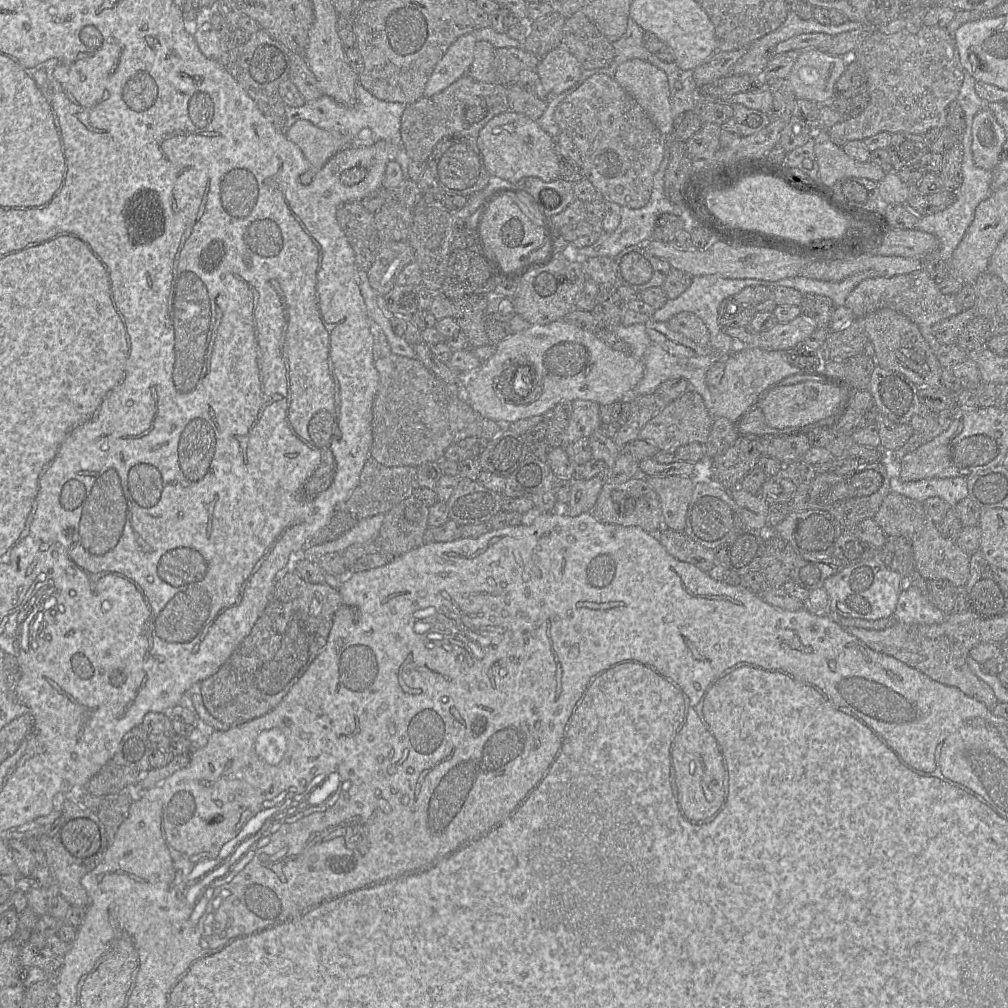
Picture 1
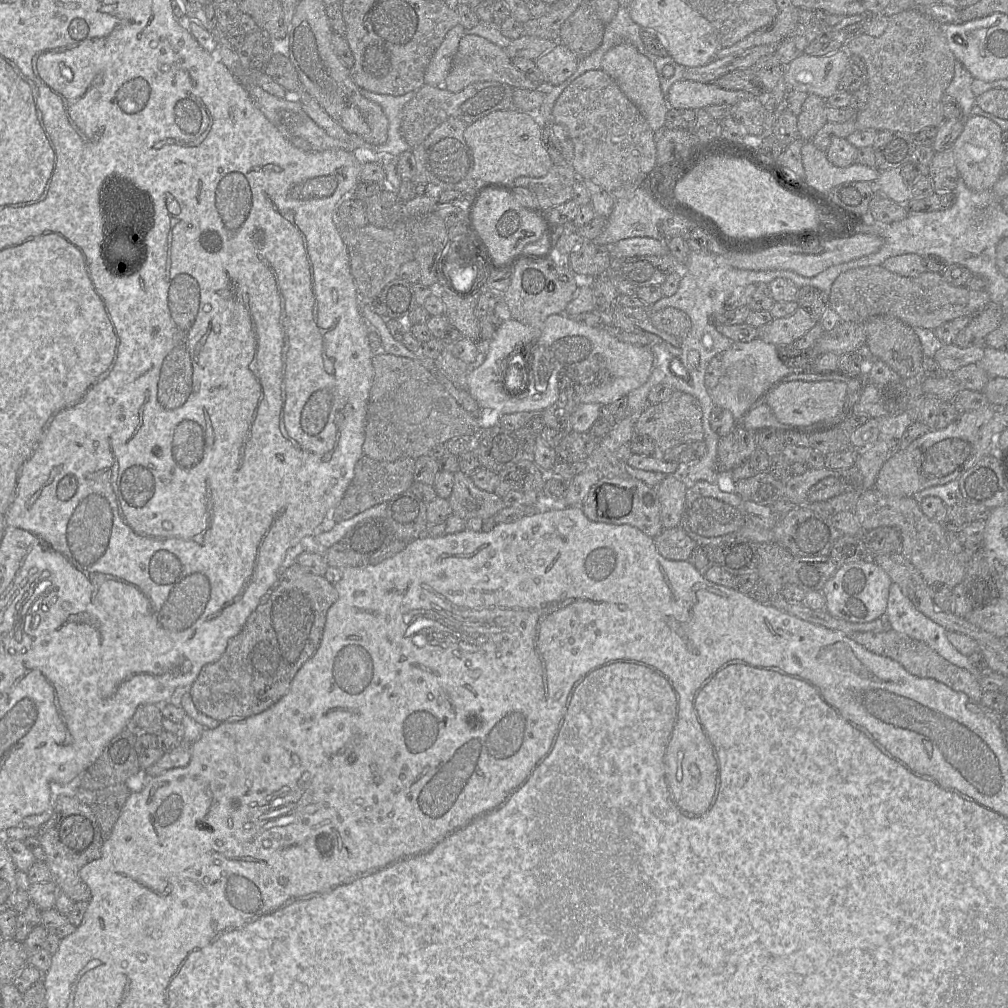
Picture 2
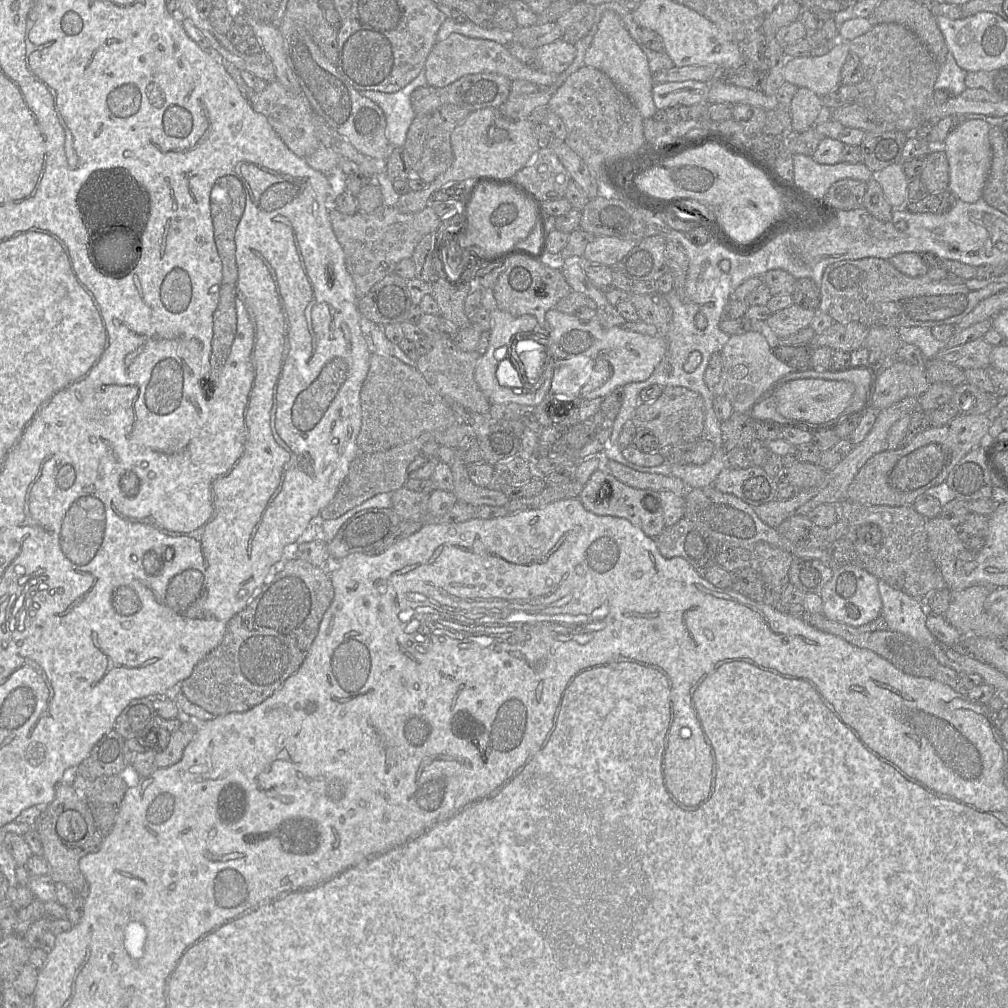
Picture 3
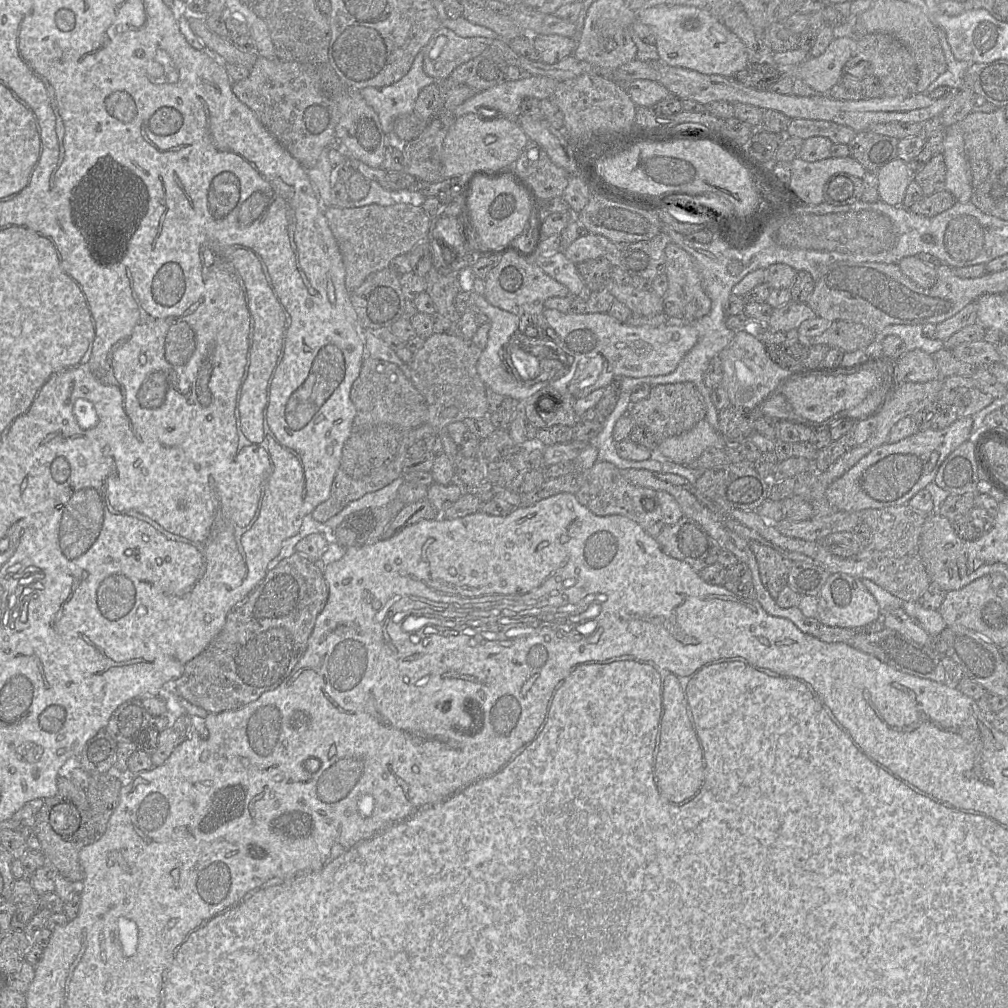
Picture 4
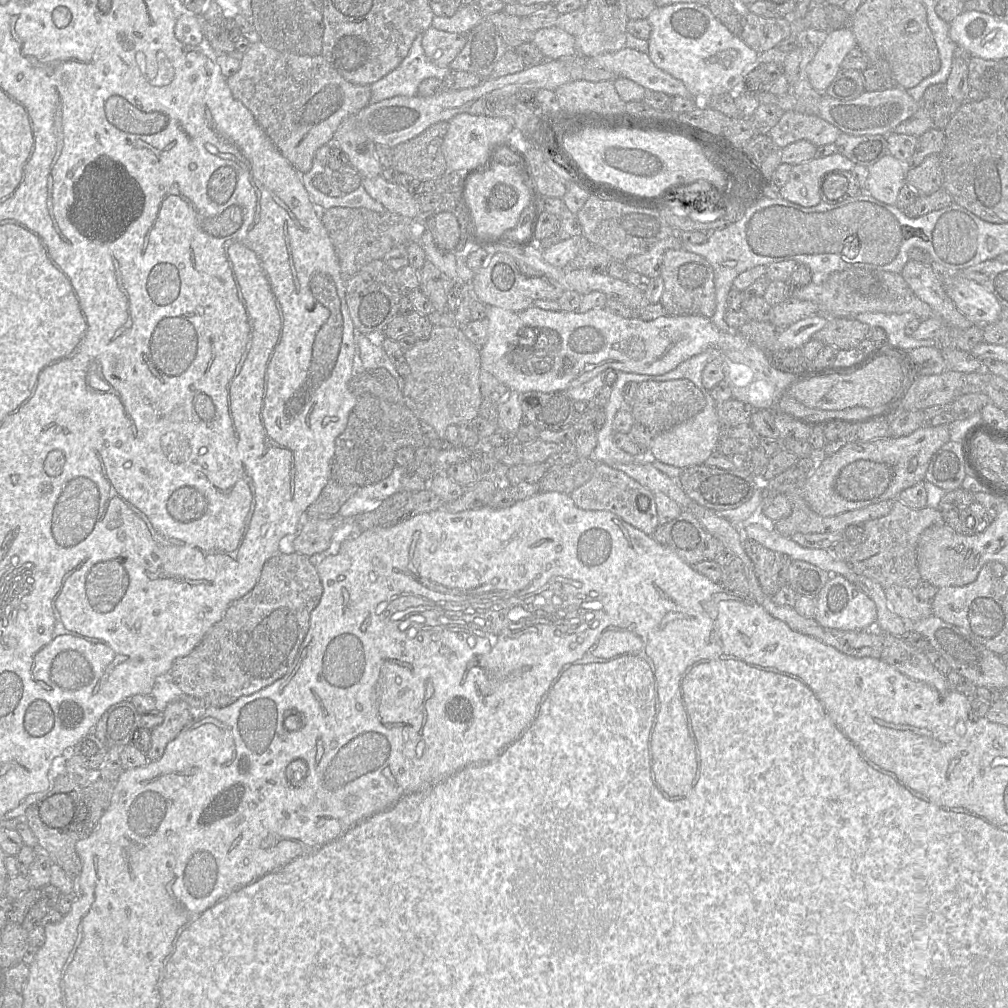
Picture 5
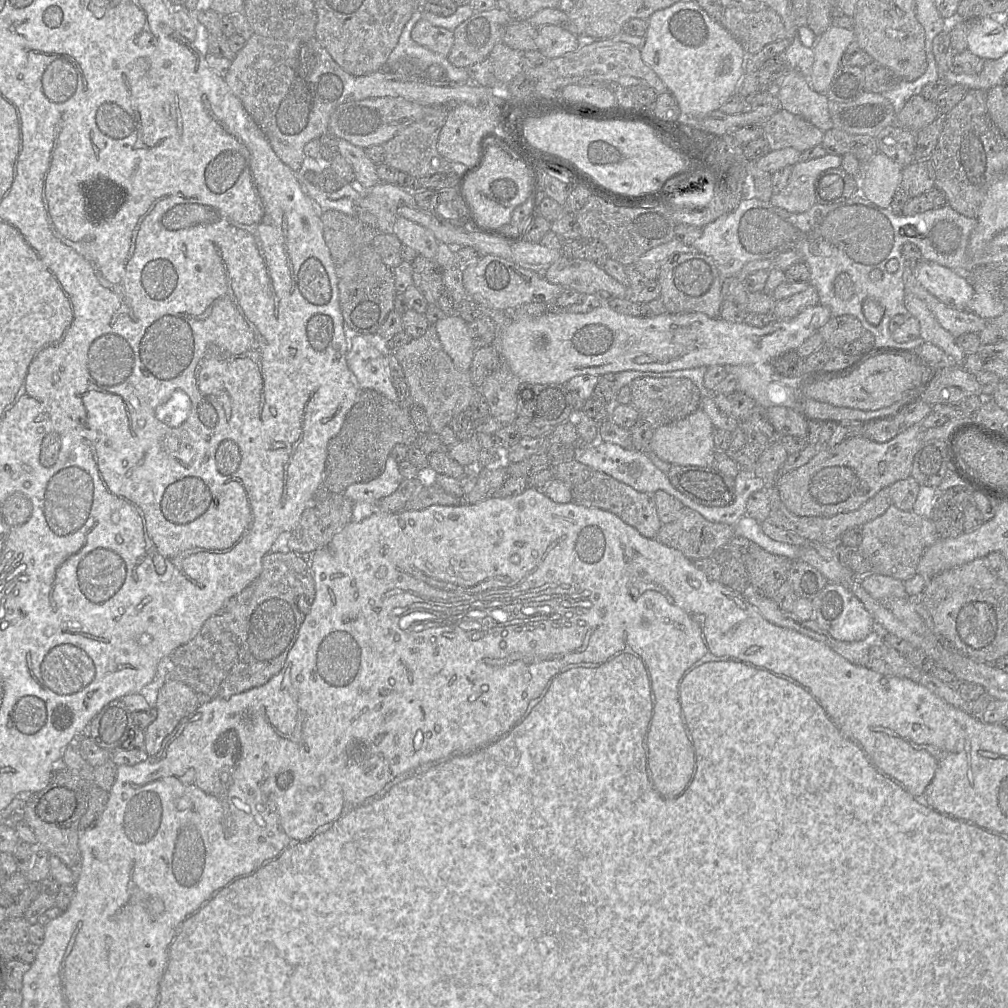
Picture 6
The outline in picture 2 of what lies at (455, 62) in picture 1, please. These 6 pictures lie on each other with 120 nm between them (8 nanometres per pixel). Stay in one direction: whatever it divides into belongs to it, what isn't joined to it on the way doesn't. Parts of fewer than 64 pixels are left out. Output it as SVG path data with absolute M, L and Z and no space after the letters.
M459 24L447 32L425 70L425 84L434 87L443 86L451 70L452 60L458 50L459 42L464 35L467 35L466 29Z

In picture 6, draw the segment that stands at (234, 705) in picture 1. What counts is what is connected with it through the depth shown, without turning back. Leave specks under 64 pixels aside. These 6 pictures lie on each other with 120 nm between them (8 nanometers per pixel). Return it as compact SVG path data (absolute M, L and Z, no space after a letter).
M285 547L275 548L266 554L258 578L229 599L217 614L203 624L192 640L179 646L170 655L173 678L189 686L196 694L207 694L211 699L228 699L262 686L278 674L285 665L287 655L315 599L315 582L309 561Z

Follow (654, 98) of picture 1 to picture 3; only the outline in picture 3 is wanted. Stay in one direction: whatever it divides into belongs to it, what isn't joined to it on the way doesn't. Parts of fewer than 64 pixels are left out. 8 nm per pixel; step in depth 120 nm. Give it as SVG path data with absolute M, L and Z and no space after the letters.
M606 10L597 24L597 31L584 58L585 65L604 72L635 104L644 119L653 118L658 110L653 102L653 73L647 56L633 40L620 16Z

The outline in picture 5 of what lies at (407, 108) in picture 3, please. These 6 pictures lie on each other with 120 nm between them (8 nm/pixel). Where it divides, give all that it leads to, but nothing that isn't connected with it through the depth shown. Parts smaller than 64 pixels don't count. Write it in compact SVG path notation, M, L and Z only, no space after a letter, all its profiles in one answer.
M418 35L400 65L377 82L369 85L370 103L377 103L395 96L413 97L417 95L418 87L424 79L430 77L445 79L451 71L450 67L440 68L430 62L421 43L422 35Z

